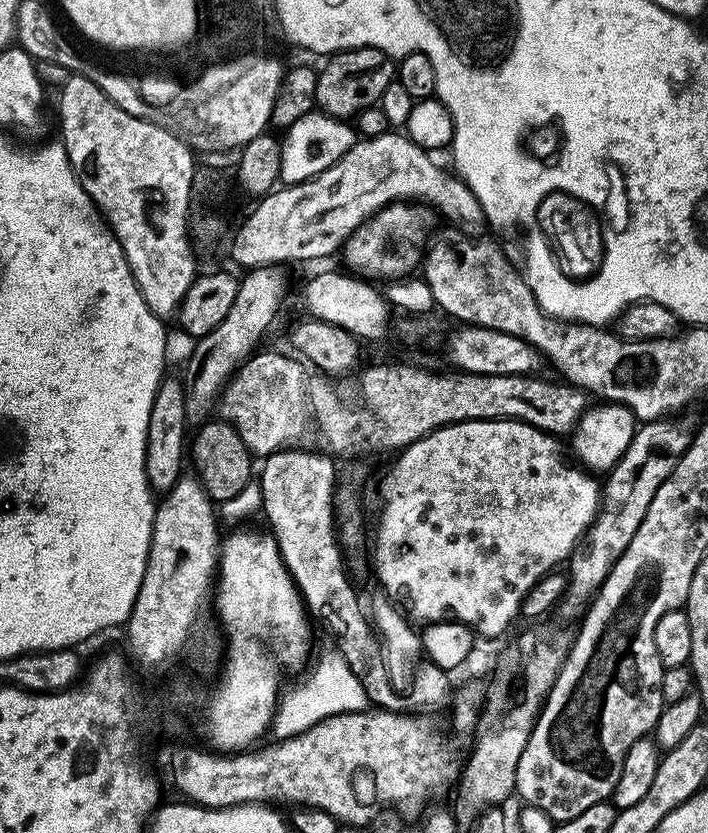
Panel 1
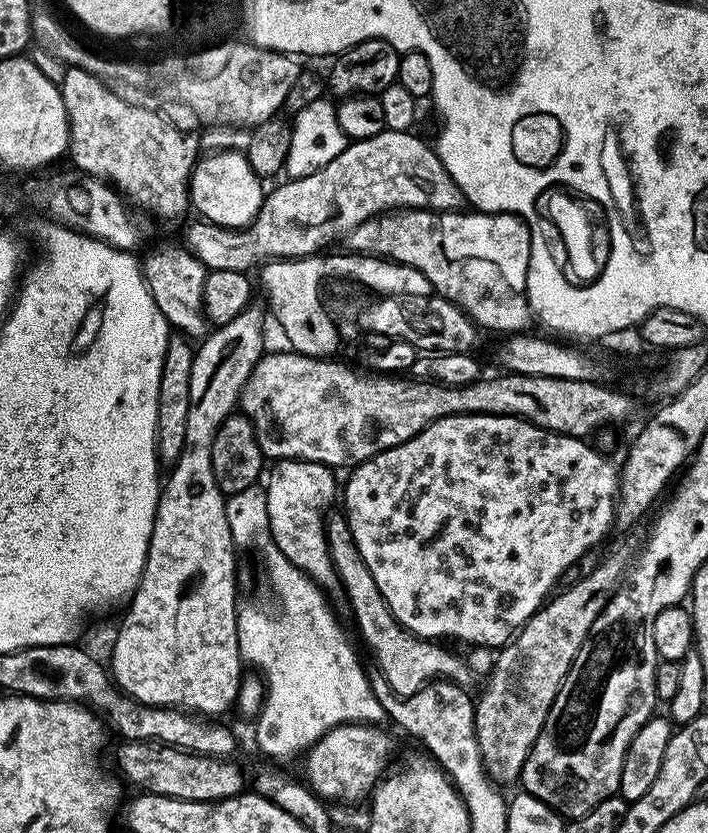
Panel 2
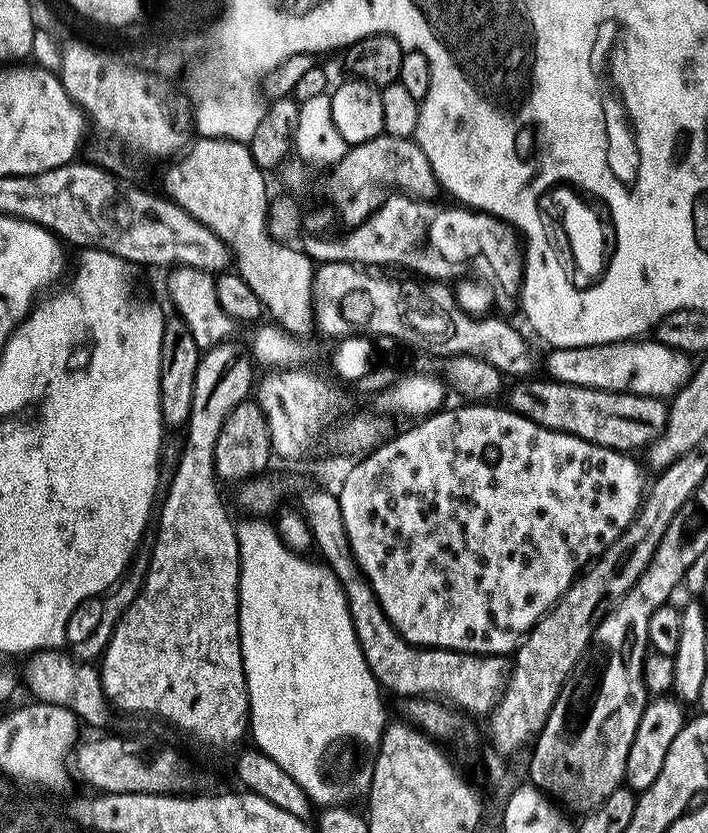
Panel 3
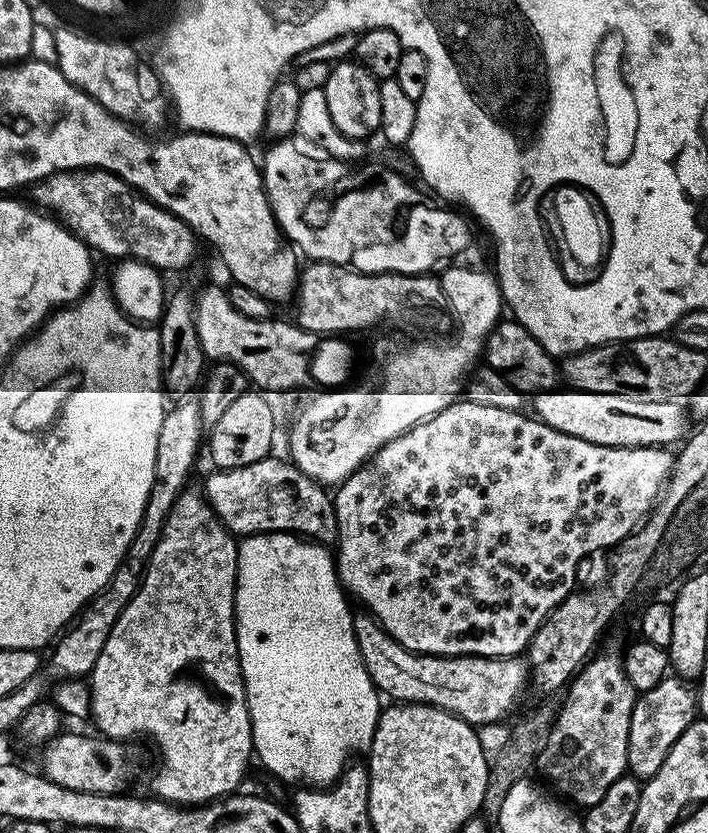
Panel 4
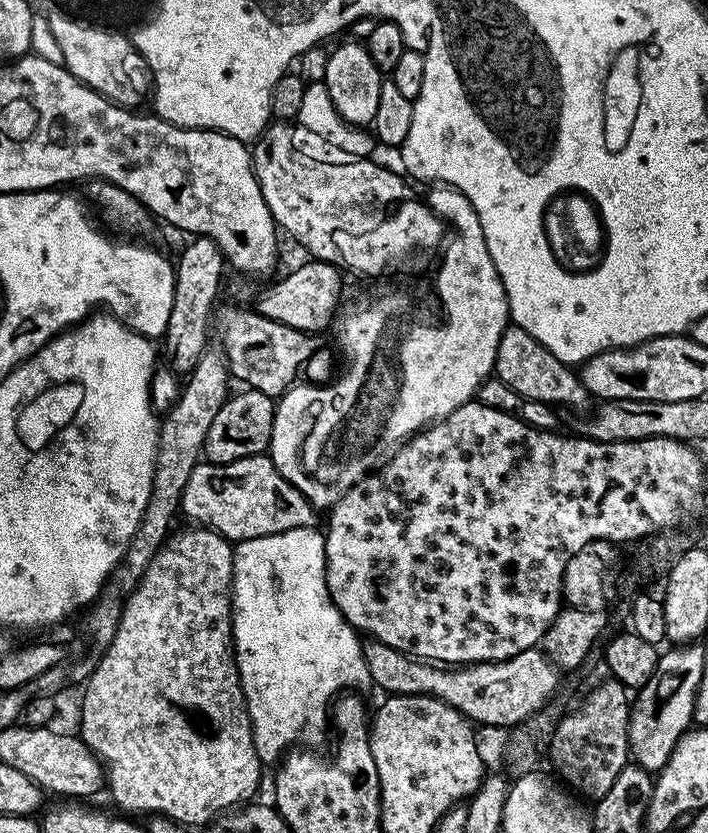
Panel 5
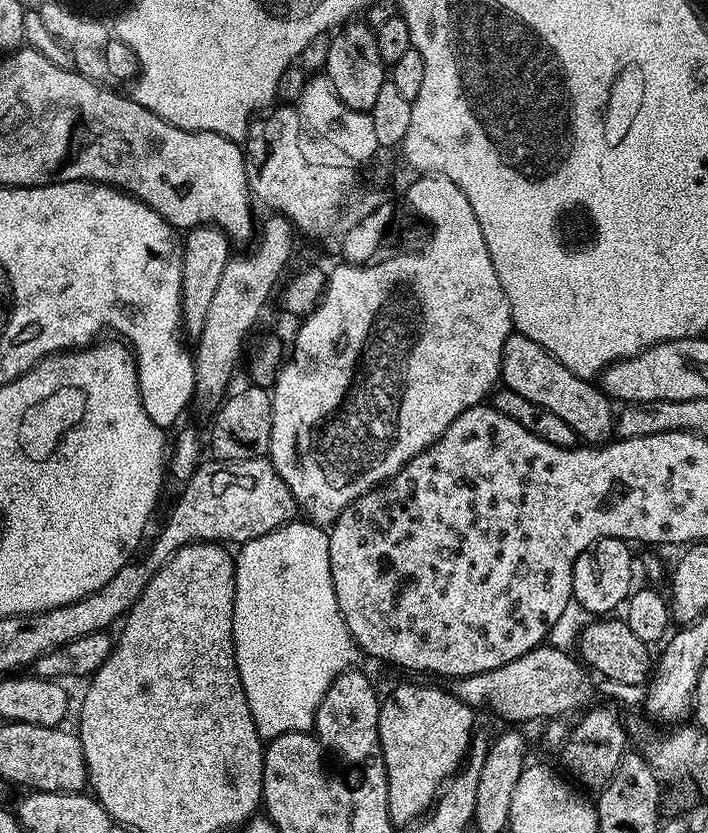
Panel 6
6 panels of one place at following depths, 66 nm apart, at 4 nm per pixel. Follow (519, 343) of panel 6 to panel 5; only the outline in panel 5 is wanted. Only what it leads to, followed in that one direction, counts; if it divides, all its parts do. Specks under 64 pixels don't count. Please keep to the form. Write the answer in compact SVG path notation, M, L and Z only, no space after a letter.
M515 326L505 328L498 342L494 376L495 379L506 382L506 386L523 400L546 402L553 406L565 404L568 408L584 408L590 403L588 391L579 375L569 365L554 358L554 354L550 354L546 346L530 338L526 330Z

